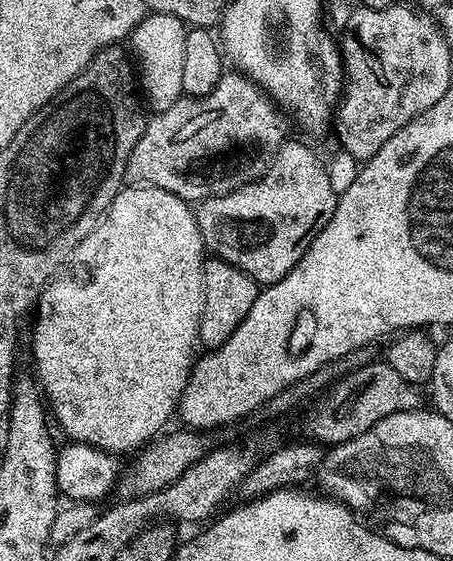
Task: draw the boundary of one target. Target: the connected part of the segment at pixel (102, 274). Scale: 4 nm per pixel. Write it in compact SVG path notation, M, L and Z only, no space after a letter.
M126 185L118 192L112 205L102 216L101 223L95 227L84 241L72 252L73 262L78 262L82 272L70 275L67 279L55 278L47 283L41 297L36 304L38 320L34 323L34 367L40 390L52 412L52 419L62 426L67 440L75 443L87 443L98 448L99 451L119 453L118 451L137 452L147 446L155 437L161 436L162 426L171 418L175 418L178 403L186 384L190 381L190 370L196 362L194 350L199 350L200 340L198 330L202 320L202 264L204 262L204 248L202 234L198 228L198 216L192 210L191 204L185 199L176 197L159 187L145 185Z

